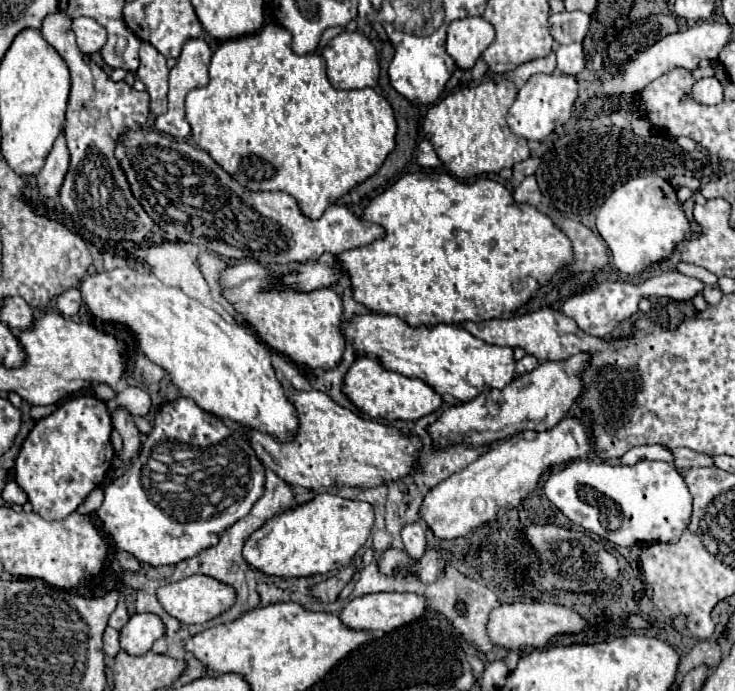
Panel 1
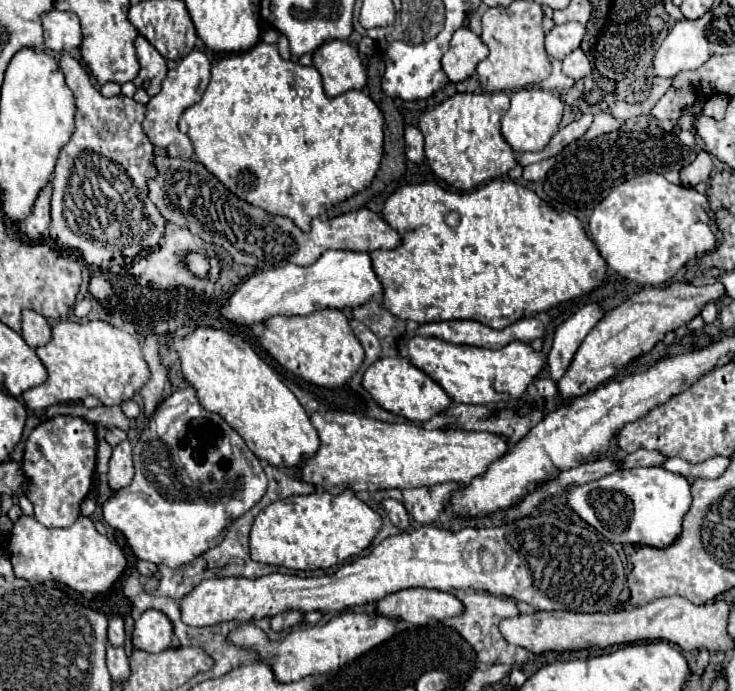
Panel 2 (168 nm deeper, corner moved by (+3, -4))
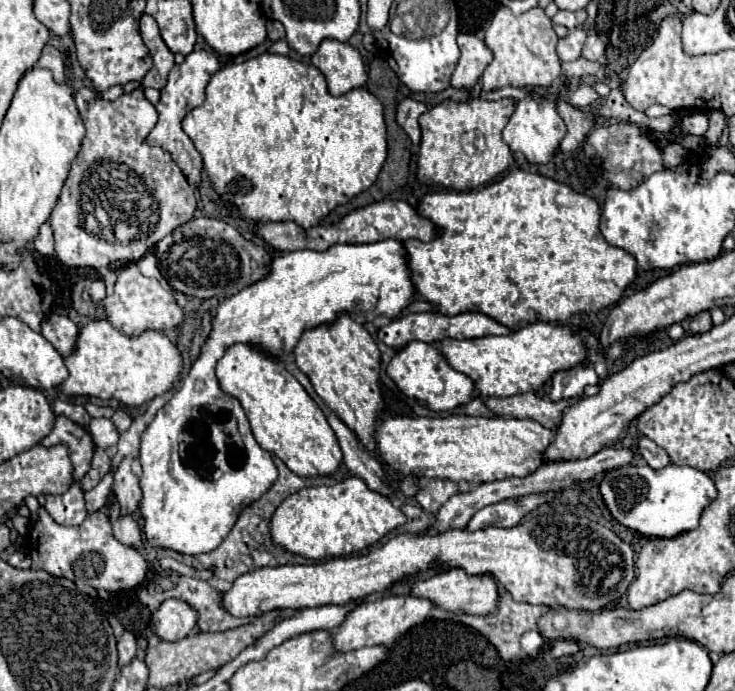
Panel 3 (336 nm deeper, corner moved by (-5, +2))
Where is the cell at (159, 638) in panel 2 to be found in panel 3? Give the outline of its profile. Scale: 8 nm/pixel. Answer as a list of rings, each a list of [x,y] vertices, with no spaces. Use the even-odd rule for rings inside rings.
[[[166,599],[152,615],[152,629],[164,641],[178,641],[194,631],[198,611],[180,599]]]

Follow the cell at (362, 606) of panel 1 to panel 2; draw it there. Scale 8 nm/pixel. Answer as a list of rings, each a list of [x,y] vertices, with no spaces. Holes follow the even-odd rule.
[[[402,589],[376,603],[376,613],[388,619],[424,625],[430,619],[448,619],[462,613],[462,603],[450,593],[434,589]]]

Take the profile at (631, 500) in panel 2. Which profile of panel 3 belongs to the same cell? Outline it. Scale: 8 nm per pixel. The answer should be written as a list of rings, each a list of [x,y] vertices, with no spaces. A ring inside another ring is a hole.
[[[626,465],[622,469],[610,471],[604,477],[600,493],[618,523],[646,537],[676,537],[678,533],[696,529],[702,511],[718,495],[712,477],[690,465],[668,465],[664,469]]]

